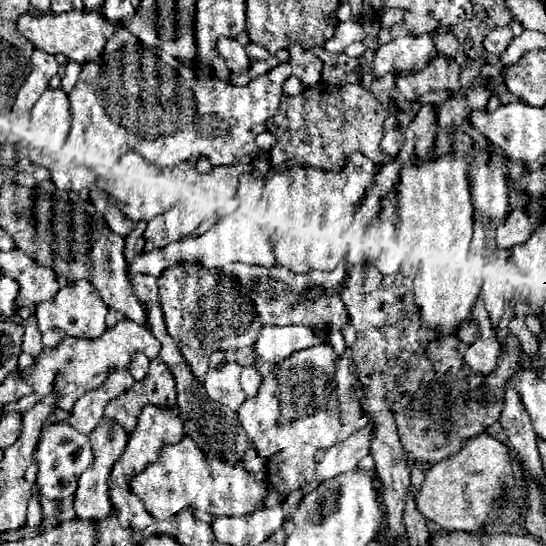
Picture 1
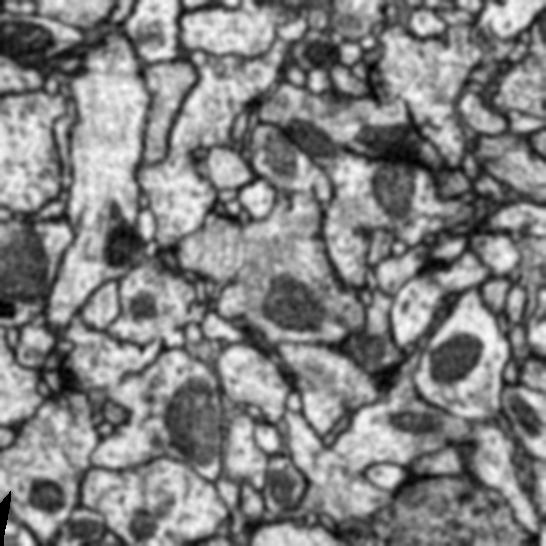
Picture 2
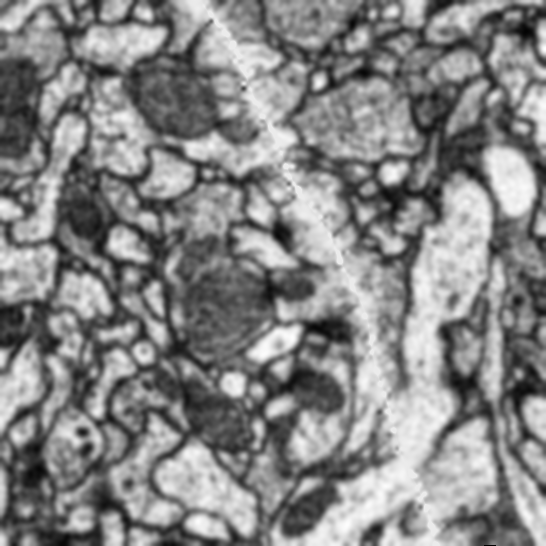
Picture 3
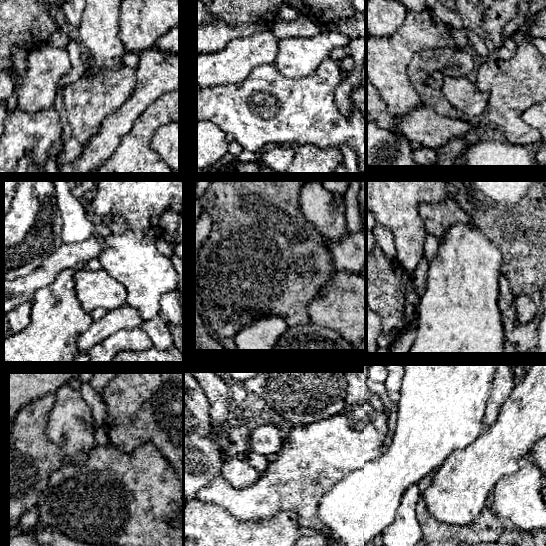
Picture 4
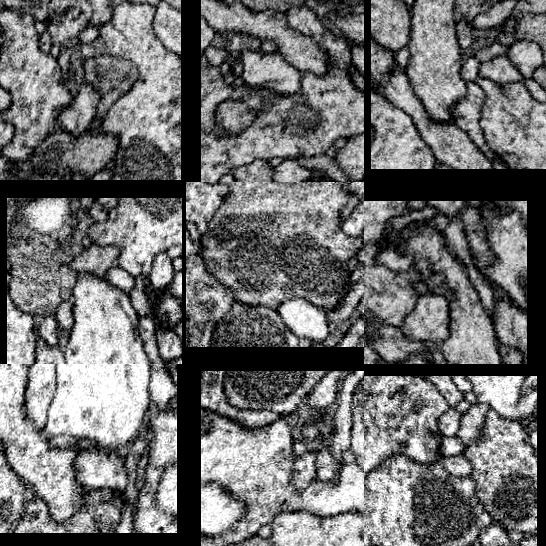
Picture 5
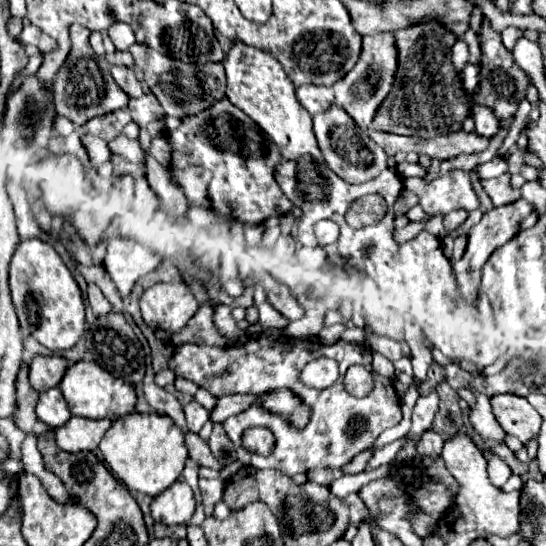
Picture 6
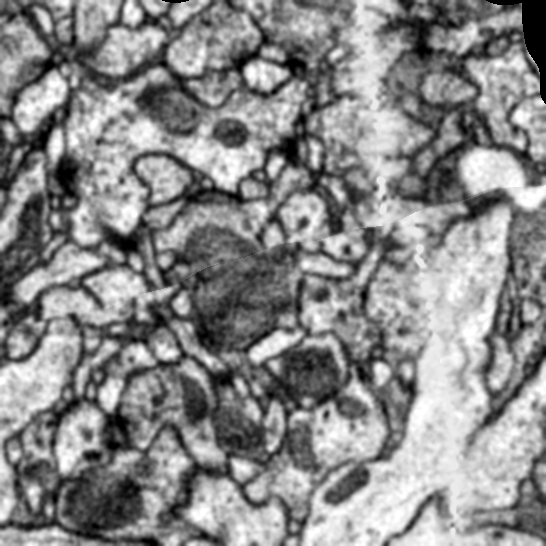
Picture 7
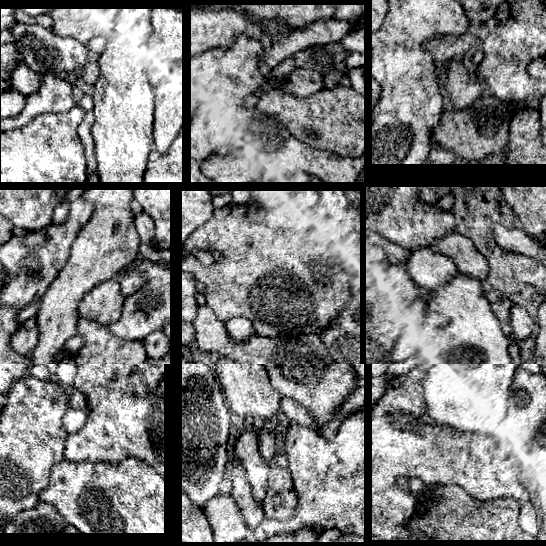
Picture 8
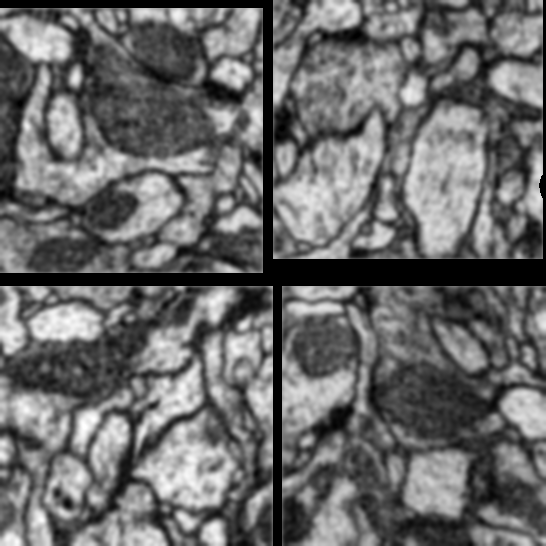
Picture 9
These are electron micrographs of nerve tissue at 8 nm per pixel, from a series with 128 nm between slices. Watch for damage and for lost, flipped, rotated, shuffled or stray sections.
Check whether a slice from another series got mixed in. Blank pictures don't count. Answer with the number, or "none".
6

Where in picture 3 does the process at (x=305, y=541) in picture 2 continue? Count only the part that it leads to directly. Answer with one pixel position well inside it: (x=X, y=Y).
(x=193, y=475)

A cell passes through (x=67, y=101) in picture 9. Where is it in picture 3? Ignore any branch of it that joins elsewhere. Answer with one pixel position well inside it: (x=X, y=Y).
(x=69, y=137)

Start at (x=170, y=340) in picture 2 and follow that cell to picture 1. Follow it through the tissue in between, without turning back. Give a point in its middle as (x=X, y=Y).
(x=140, y=364)

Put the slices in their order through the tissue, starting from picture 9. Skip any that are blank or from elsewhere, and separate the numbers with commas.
9, 1, 3, 7, 4, 5, 8, 2

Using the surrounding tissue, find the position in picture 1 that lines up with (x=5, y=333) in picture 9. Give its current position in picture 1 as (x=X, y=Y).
(x=14, y=329)

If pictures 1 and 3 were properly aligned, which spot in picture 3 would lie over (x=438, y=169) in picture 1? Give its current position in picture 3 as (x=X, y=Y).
(x=457, y=159)

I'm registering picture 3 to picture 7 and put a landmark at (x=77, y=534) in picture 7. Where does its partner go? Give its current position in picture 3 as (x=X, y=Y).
(x=71, y=536)

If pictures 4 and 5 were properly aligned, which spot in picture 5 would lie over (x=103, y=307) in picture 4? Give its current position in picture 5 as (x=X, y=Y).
(x=428, y=341)

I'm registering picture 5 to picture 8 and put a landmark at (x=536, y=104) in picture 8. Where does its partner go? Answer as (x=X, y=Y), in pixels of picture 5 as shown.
(x=3, y=143)

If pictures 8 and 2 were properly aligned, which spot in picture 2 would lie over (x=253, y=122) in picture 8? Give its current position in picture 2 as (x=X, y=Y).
(x=262, y=127)

